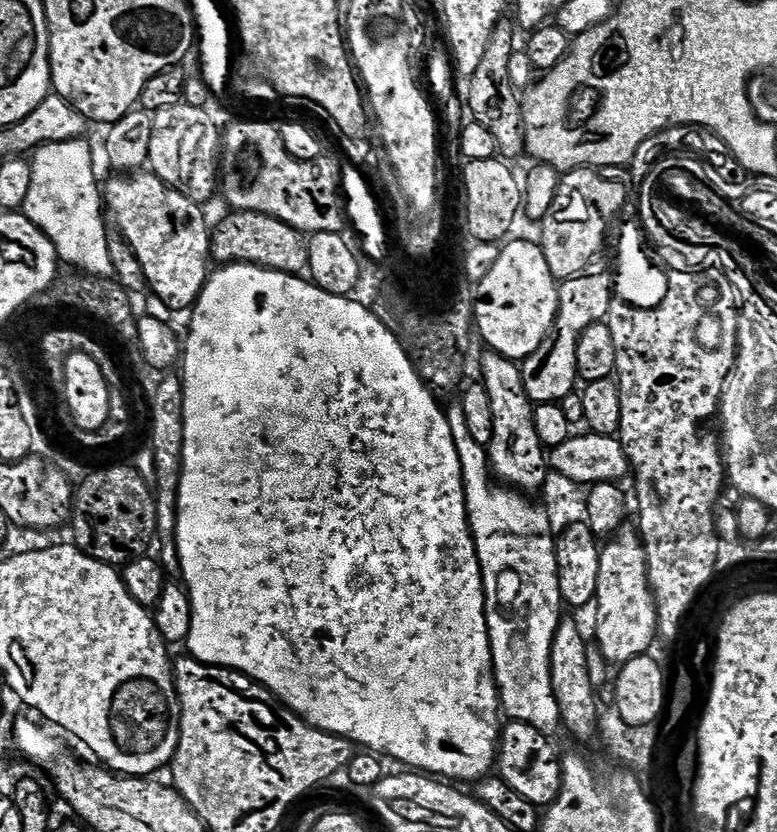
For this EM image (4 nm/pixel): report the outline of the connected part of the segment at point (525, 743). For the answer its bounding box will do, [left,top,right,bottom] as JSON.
[498,722,564,806]

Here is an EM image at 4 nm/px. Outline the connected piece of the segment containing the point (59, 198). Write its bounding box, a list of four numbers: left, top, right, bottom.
[22,139,114,278]

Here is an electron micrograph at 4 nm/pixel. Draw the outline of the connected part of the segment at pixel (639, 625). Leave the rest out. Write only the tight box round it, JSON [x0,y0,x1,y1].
[596,531,658,666]

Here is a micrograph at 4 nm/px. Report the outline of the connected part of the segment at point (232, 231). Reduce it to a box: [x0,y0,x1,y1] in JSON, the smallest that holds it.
[210,210,309,276]

